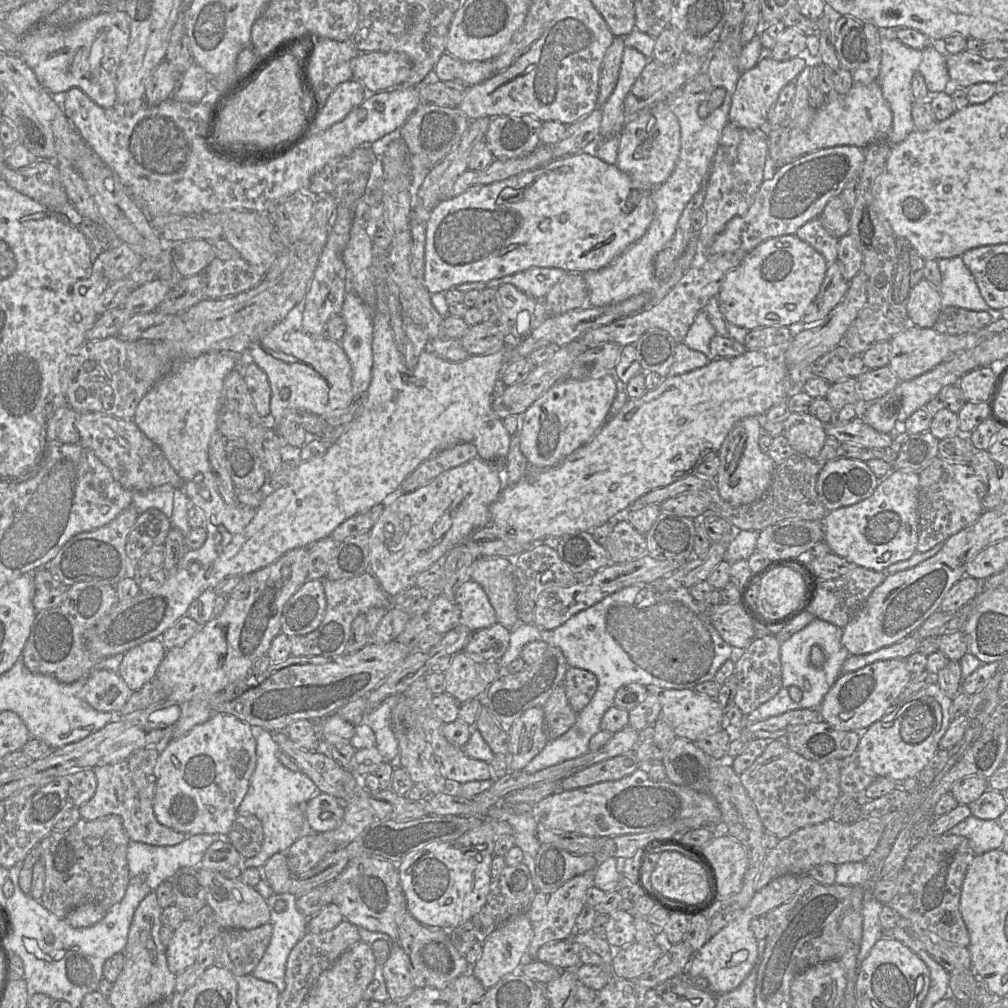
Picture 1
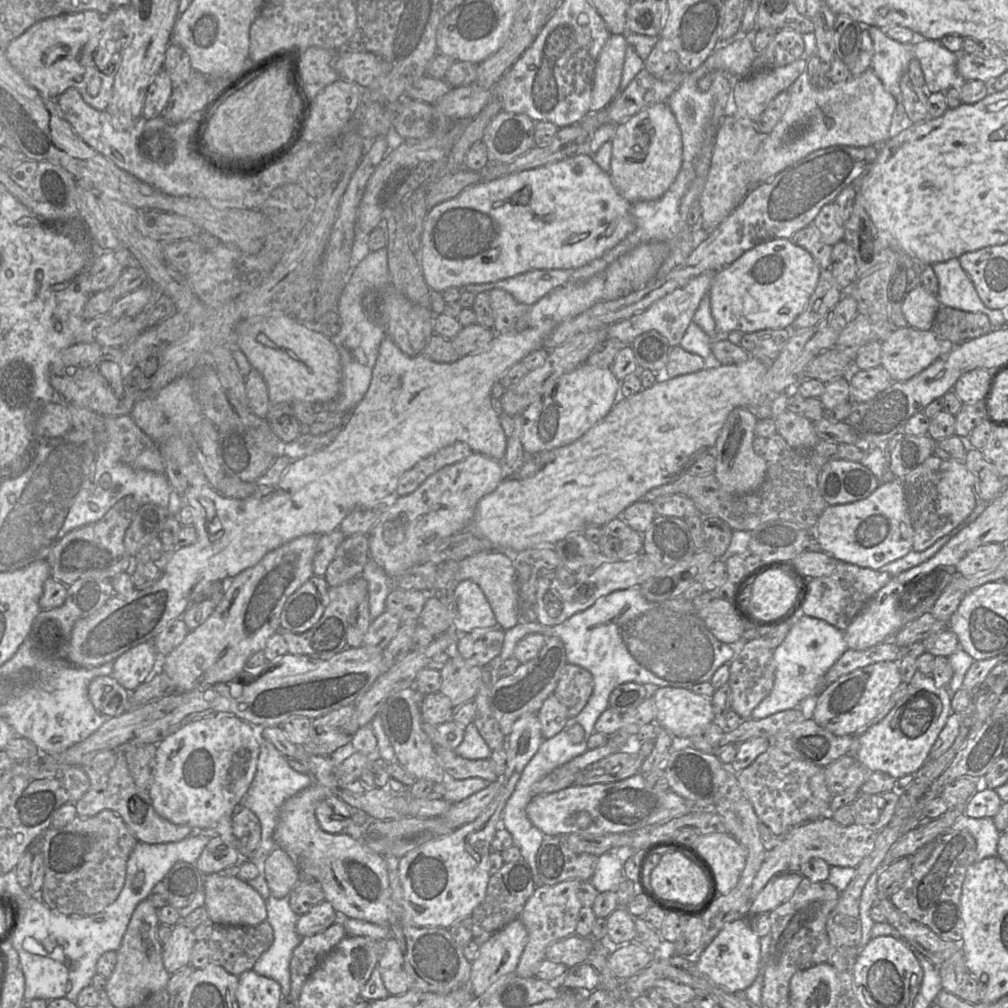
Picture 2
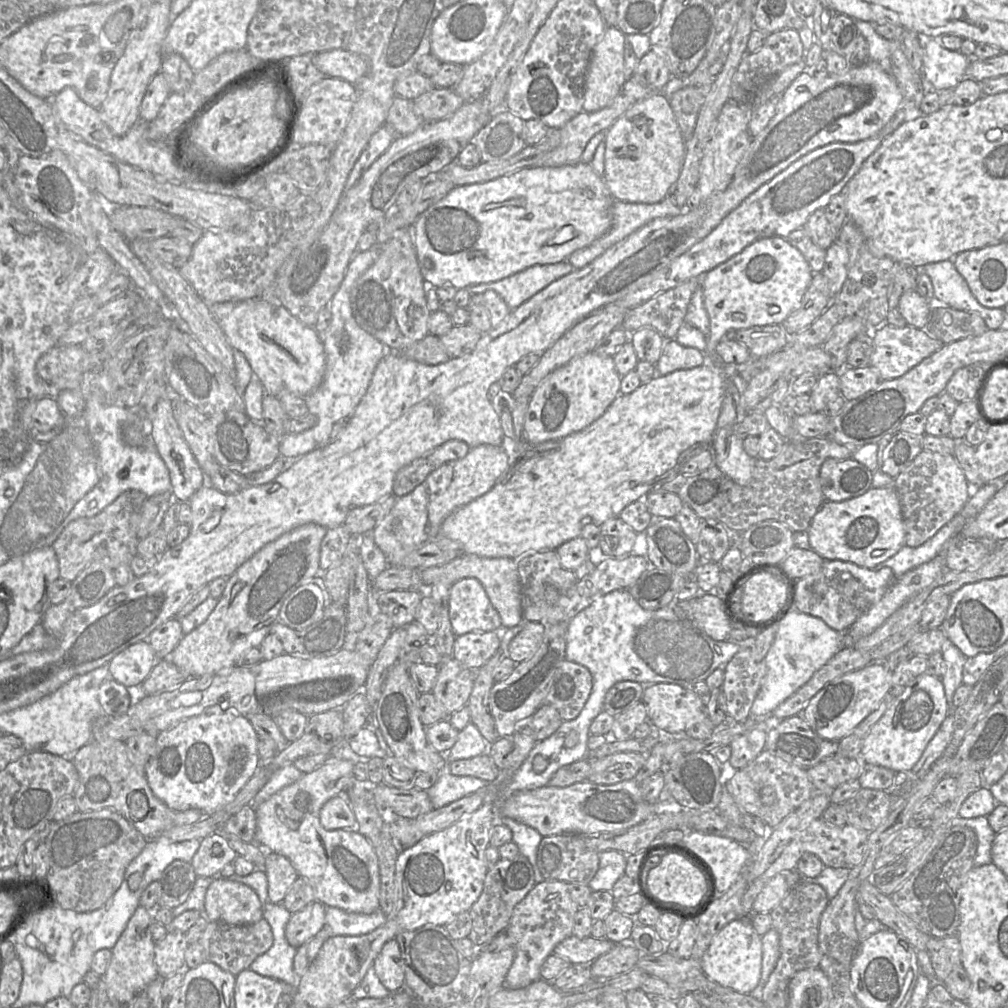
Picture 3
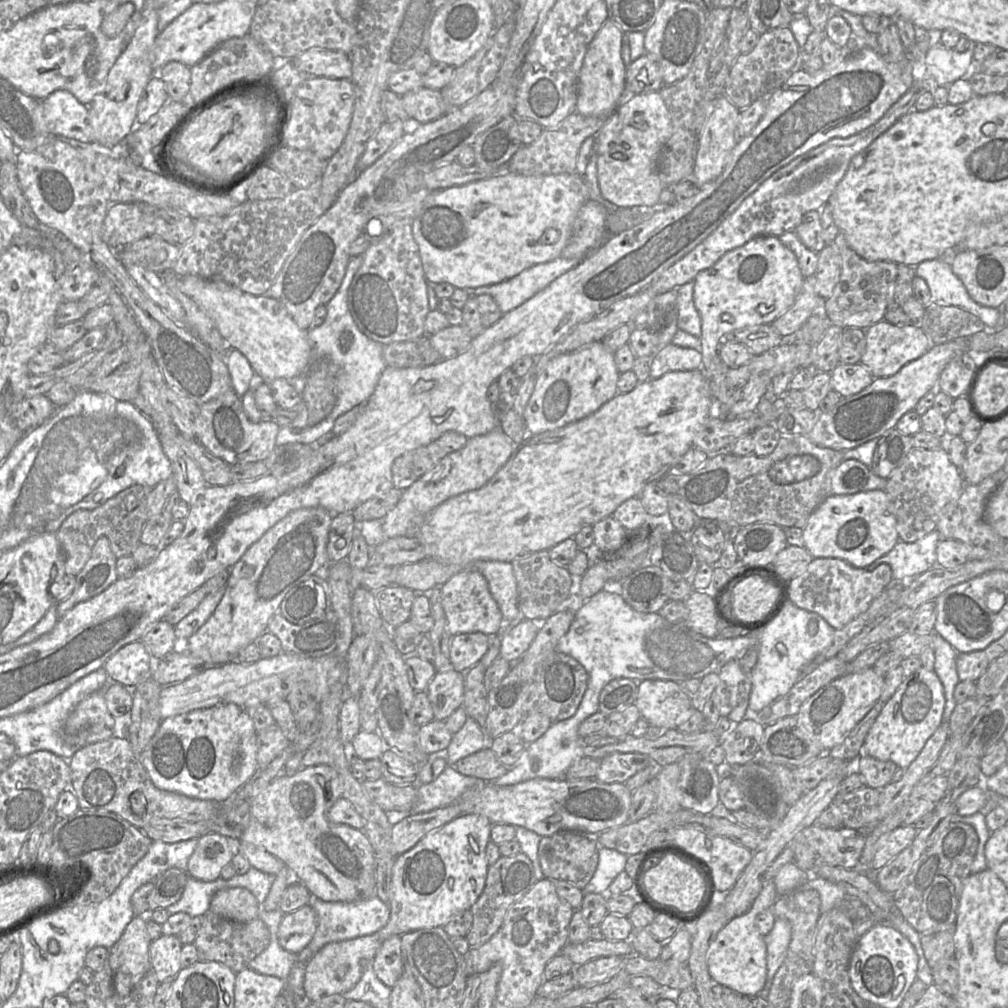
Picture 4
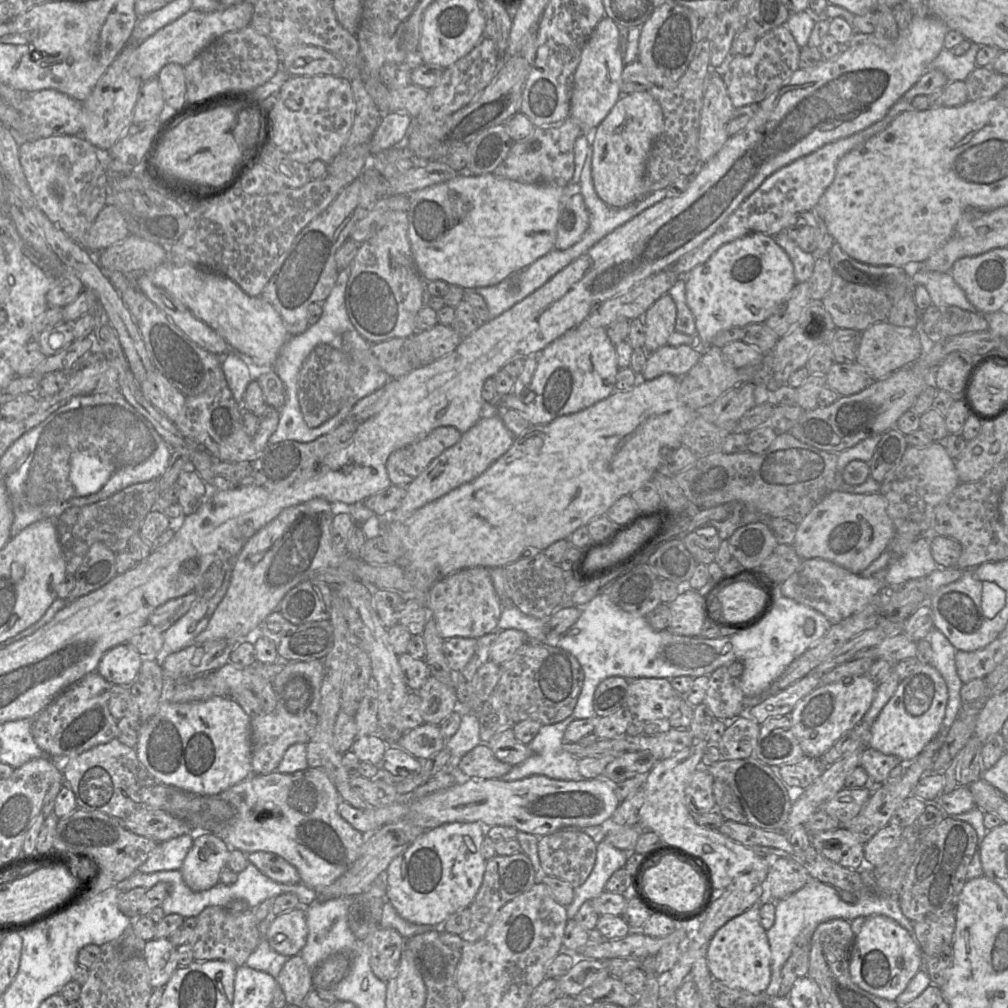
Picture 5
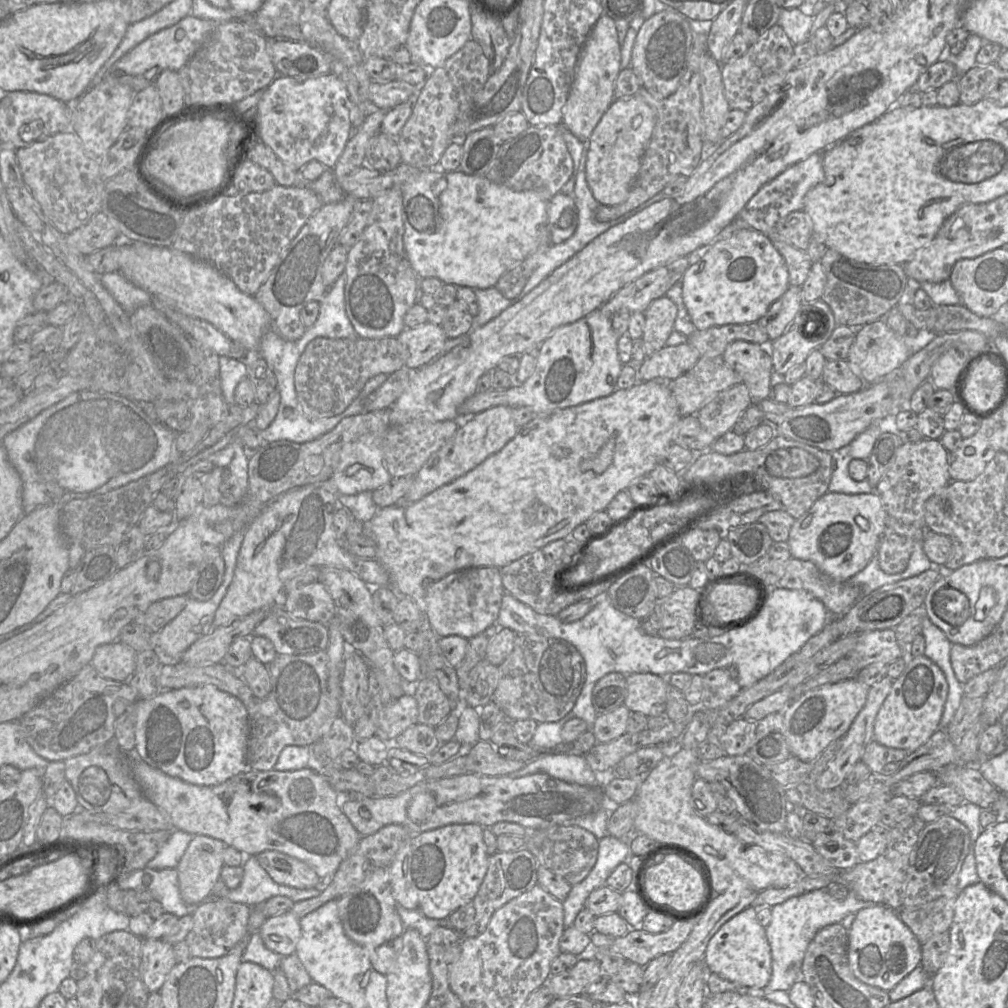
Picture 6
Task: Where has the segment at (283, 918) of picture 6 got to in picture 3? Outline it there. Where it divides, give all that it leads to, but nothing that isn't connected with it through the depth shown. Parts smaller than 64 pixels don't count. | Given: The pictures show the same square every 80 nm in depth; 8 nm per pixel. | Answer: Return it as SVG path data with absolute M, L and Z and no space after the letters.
M314 901L291 915L285 928L286 939L295 948L315 937L325 926L326 906Z

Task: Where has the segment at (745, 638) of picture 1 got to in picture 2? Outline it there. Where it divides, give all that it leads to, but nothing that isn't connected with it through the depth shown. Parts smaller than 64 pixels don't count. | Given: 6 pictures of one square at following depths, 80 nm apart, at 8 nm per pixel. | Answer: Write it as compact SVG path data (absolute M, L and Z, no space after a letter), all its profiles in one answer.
M715 598L697 614L719 641L731 644L741 638L744 621L738 617L729 601Z

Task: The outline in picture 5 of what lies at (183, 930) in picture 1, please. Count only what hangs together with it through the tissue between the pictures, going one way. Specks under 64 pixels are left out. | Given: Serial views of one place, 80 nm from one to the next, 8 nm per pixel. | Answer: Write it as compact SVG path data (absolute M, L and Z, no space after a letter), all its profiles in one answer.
M169 939L147 941L143 957L150 970L150 985L154 989L164 987L179 967L177 947Z

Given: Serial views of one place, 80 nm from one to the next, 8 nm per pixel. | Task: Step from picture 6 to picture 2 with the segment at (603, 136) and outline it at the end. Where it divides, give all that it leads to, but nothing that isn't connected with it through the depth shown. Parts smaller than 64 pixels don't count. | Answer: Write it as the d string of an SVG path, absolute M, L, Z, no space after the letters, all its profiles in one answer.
M668 100L654 104L620 123L611 141L609 174L618 193L631 204L660 199L675 181L683 155L681 131Z

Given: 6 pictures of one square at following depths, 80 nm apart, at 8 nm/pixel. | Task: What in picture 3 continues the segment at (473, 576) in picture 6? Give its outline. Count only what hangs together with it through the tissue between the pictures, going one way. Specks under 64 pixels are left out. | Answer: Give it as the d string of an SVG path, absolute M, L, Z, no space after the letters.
M462 578L450 586L448 614L455 636L501 630L500 616L476 578Z

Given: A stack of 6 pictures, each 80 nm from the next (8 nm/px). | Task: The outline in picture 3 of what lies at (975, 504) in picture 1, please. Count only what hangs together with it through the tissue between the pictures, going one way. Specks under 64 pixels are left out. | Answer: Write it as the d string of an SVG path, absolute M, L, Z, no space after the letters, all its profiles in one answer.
M922 450L897 477L895 489L905 530L905 545L918 547L961 512L969 500L969 486L953 455Z

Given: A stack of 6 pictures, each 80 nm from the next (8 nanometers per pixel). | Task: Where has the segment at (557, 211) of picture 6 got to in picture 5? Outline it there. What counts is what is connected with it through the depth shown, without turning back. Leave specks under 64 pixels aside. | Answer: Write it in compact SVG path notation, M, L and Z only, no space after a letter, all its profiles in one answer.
M565 196L560 205L555 249L566 250L576 244L589 226L589 213L583 196Z

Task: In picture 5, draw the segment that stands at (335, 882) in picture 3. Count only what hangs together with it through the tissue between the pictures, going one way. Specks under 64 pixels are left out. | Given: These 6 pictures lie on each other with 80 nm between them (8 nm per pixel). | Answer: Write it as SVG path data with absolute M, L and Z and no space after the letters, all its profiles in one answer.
M307 767L294 773L251 774L219 796L233 807L233 817L228 822L214 822L211 830L204 832L212 832L232 849L246 854L264 851L281 856L296 867L301 882L317 893L334 883L362 854L367 836L341 817L338 812L341 797L326 772L320 768Z

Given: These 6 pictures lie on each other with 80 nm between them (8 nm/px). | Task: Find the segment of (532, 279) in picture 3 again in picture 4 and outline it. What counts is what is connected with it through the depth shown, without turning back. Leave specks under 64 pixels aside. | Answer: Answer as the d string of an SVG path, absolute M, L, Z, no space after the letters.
M562 257L536 264L518 275L489 286L466 288L470 296L490 295L504 314L519 307L538 292L545 289L559 276L578 266L584 258Z

